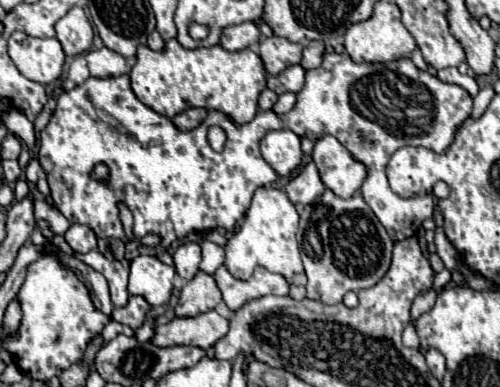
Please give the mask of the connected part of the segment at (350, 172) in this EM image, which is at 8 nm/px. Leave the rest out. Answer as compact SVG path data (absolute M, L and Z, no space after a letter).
M333 135L317 139L311 157L325 187L343 199L355 195L367 177L365 165L357 161Z

